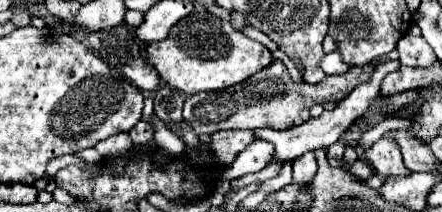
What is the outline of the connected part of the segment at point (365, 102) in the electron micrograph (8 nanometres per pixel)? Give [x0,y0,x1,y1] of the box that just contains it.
[255,61,399,165]

